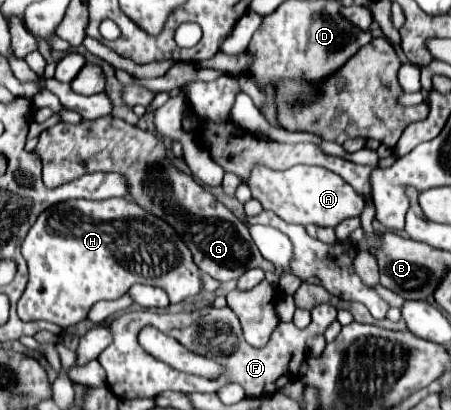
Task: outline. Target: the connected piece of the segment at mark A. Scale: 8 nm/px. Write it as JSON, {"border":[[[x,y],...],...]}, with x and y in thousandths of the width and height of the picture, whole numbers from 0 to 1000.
{"border":[[[574,405],[552,434],[561,483],[570,483],[588,512],[605,512],[619,532],[650,546],[703,546],[743,556],[756,537],[800,527],[809,488],[743,420],[703,405],[650,405],[641,415],[596,415]]]}

